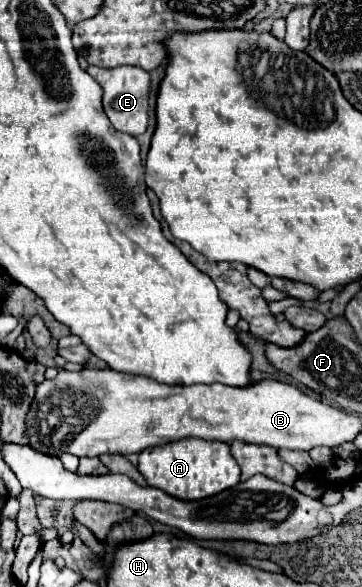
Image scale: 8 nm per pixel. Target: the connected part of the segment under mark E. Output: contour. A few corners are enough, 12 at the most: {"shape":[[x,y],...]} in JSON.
{"shape":[[138,66],[86,70],[104,90],[118,132],[148,128],[150,74]]}

